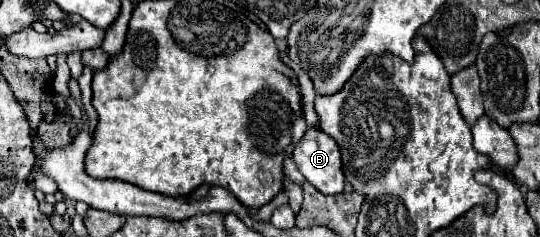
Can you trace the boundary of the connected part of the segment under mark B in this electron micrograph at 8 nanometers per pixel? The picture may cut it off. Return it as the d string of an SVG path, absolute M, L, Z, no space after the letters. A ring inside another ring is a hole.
M308 128L292 154L298 170L314 188L324 194L344 190L340 148L328 134Z

